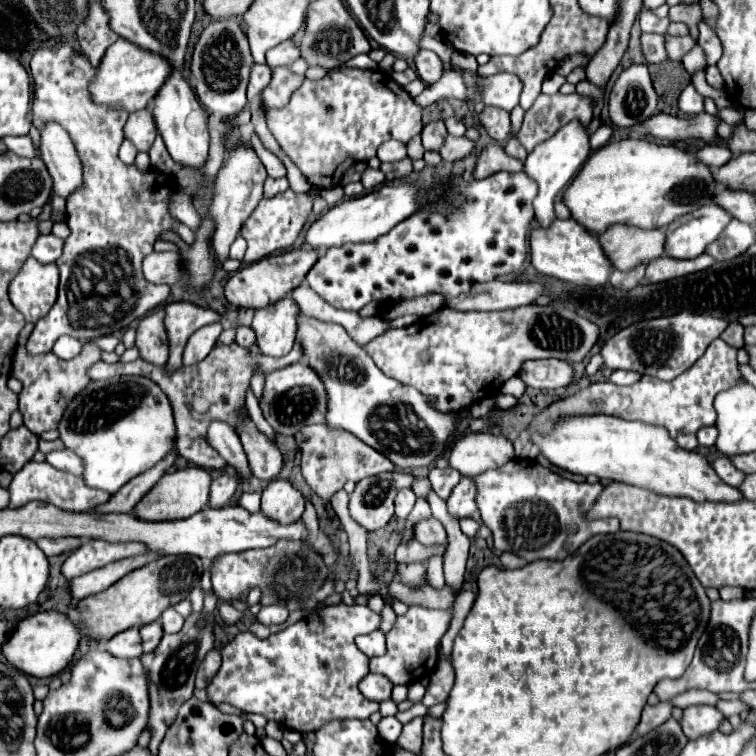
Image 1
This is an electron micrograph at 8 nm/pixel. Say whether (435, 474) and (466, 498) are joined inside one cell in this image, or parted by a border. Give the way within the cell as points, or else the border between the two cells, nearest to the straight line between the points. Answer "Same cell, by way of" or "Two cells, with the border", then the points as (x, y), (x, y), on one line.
Two cells, with the border (447, 501), (452, 495), (454, 486), (461, 480), (461, 476)

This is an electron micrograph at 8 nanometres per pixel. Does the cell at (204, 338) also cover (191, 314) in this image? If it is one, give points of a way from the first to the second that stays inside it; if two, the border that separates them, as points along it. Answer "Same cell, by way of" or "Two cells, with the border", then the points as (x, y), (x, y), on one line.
Two cells, with the border (183, 365), (182, 354), (188, 338), (196, 330), (204, 326), (221, 323)

